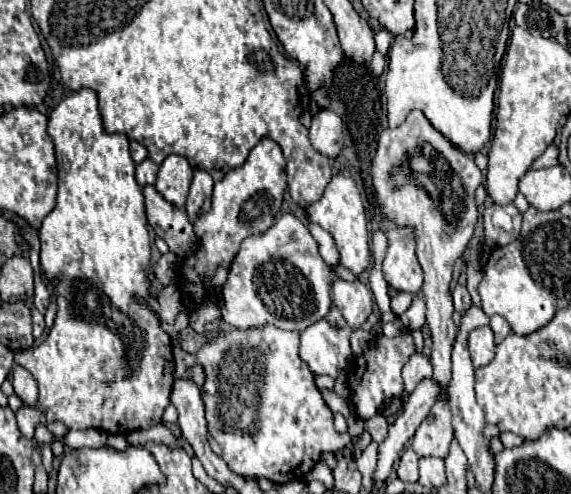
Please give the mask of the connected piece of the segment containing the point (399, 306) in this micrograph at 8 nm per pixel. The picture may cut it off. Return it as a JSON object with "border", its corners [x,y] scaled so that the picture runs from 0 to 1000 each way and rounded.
{"border":[[[701,591],[697,599],[690,599],[690,611],[687,611],[687,628],[690,628],[690,636],[694,636],[694,640],[701,640],[701,636],[704,636],[718,615],[722,615],[722,607],[725,607],[725,603],[729,603],[729,599],[711,595],[711,591],[708,591],[708,595]]]}

